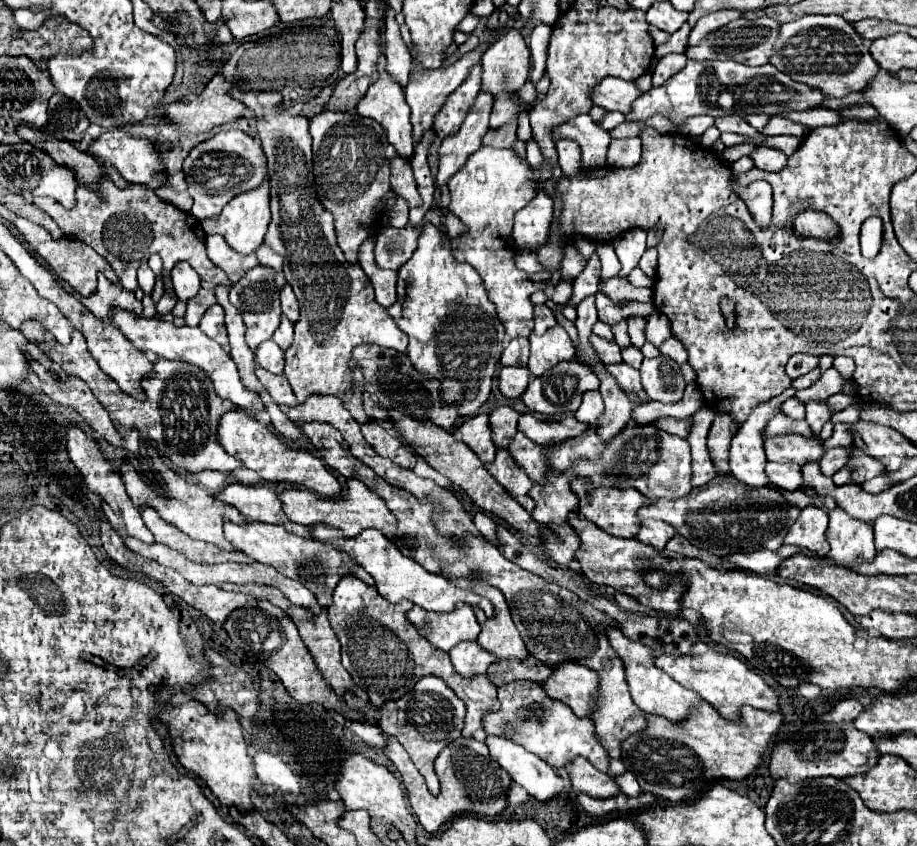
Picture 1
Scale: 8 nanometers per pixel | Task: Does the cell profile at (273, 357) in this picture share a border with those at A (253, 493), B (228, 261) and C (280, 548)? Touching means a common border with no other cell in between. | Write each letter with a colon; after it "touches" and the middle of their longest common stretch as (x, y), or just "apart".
A: apart
B: apart
C: apart

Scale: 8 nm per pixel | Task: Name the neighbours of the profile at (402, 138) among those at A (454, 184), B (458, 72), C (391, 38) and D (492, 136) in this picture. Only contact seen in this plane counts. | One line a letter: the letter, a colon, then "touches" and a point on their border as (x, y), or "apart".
A: apart
B: touches (410, 115)
C: touches (390, 75)
D: apart

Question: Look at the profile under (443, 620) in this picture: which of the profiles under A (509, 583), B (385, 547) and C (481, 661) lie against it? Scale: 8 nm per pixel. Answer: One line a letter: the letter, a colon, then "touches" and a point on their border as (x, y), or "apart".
A: apart
B: touches (442, 612)
C: touches (461, 641)

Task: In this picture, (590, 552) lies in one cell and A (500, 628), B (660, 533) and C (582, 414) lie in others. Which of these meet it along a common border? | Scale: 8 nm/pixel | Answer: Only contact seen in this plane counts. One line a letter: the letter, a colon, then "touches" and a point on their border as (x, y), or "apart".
A: apart
B: touches (649, 545)
C: apart

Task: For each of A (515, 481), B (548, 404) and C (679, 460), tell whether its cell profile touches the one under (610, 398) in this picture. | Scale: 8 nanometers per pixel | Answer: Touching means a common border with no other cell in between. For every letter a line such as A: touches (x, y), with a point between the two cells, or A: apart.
A: apart
B: touches (597, 377)
C: touches (615, 434)

